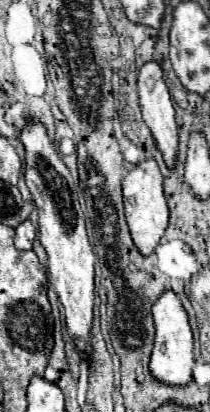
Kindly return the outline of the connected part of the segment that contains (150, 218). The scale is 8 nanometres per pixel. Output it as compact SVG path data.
M145 160L133 166L129 174L123 178L123 204L125 204L125 218L129 224L131 238L137 250L143 256L149 256L159 244L159 238L163 236L167 222L169 222L169 208L167 208L167 200L163 194L163 176L155 160Z

